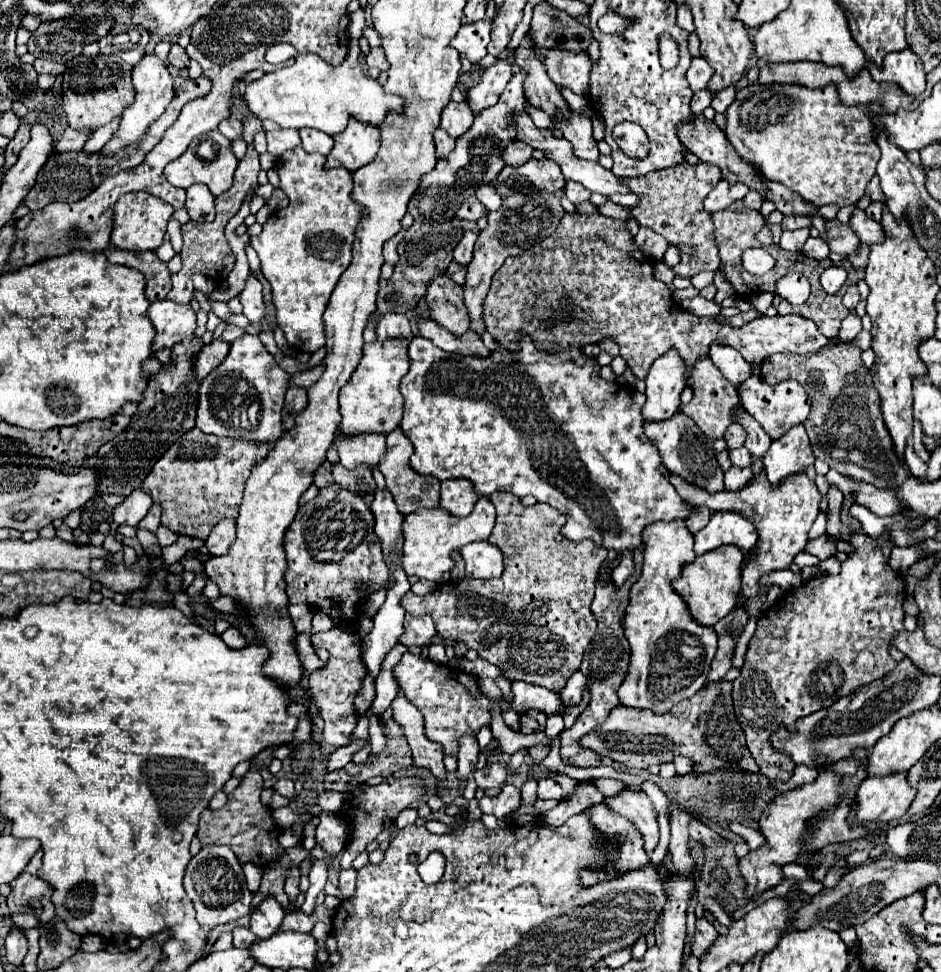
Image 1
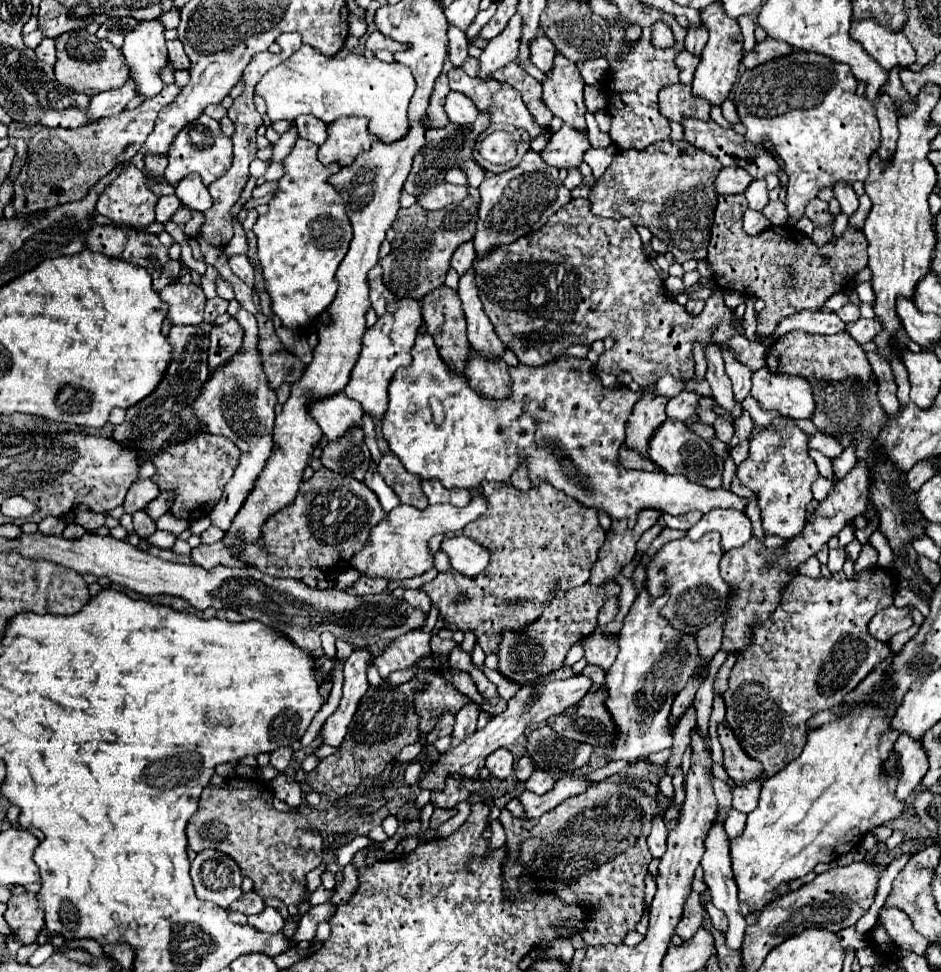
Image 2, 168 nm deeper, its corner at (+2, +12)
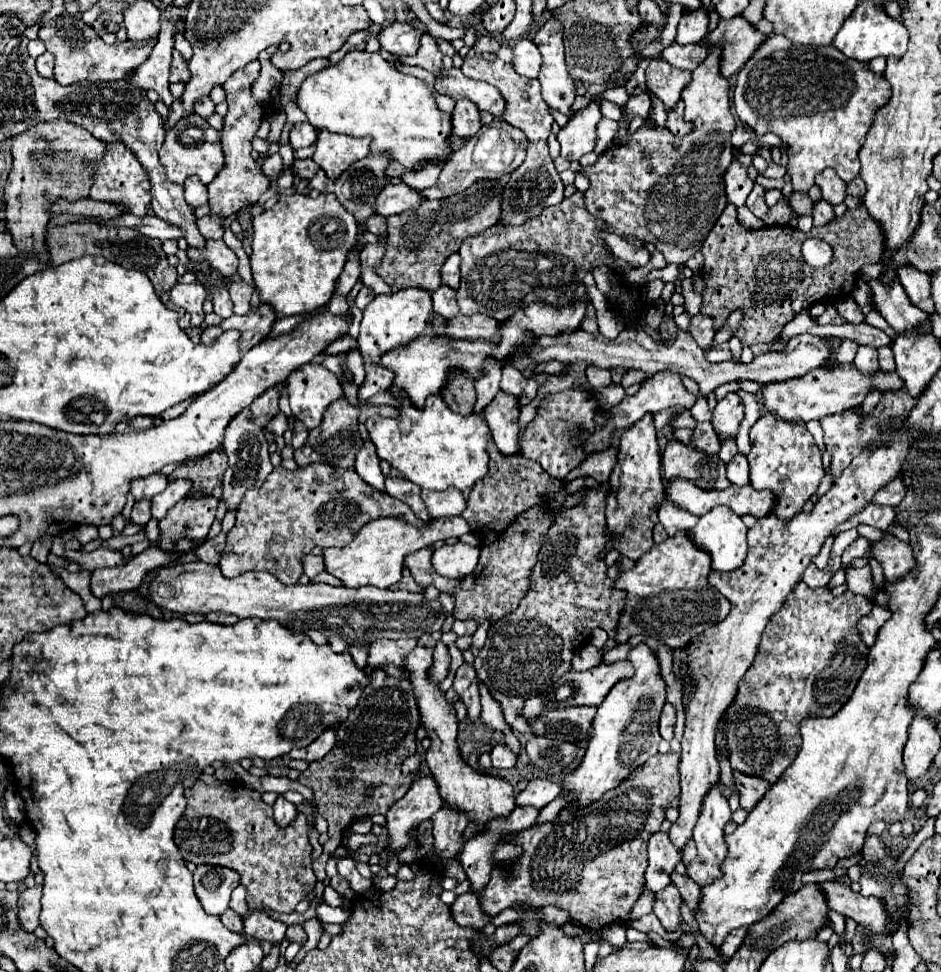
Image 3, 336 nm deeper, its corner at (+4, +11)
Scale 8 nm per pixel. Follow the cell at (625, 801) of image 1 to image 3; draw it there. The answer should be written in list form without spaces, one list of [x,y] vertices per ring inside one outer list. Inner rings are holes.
[[[655,832],[649,838],[647,854],[649,854],[649,866],[645,874],[645,888],[659,892],[671,882],[669,874],[675,870],[677,862],[681,862],[681,852],[675,850],[665,832]]]

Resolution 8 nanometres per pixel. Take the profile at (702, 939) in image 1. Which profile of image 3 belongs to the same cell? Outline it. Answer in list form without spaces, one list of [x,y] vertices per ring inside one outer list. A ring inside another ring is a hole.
[[[669,884],[667,888],[659,890],[655,896],[657,896],[657,900],[653,904],[653,914],[659,918],[659,922],[663,924],[663,928],[667,932],[677,932],[683,924],[683,916],[681,916],[683,898],[681,898],[677,886]]]

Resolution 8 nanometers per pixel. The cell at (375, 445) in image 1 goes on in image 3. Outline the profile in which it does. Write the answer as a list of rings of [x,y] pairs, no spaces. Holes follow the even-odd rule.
[[[303,364],[287,378],[291,412],[307,428],[317,428],[323,422],[325,410],[343,398],[343,388],[333,372],[321,364]]]

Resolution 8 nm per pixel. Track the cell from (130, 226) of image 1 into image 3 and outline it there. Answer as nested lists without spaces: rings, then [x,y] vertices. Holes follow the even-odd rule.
[[[109,144],[109,150],[103,158],[103,162],[97,168],[95,182],[91,186],[91,200],[95,202],[109,202],[119,204],[123,210],[127,210],[133,216],[147,216],[147,210],[151,208],[151,196],[149,196],[149,178],[147,172],[139,166],[137,158],[127,150],[123,144]]]

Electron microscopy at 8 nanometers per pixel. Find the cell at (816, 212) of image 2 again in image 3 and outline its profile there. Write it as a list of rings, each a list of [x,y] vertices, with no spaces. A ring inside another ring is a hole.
[[[793,192],[791,194],[791,206],[799,216],[811,216],[813,214],[813,200],[807,194]]]

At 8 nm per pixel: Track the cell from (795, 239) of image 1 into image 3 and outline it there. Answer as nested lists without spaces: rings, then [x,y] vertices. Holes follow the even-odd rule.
[[[771,34],[751,60],[739,70],[733,104],[741,122],[749,124],[757,136],[775,132],[789,146],[787,174],[791,176],[795,192],[809,192],[815,184],[815,176],[825,168],[833,168],[845,182],[851,182],[859,176],[859,150],[865,142],[865,136],[871,128],[877,106],[883,106],[891,90],[887,80],[881,74],[873,74],[865,62],[855,62],[847,58],[835,46],[799,46]]]

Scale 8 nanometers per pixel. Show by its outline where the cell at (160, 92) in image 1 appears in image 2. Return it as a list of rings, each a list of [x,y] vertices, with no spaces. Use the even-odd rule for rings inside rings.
[[[159,19],[139,21],[133,31],[125,35],[123,55],[131,67],[131,77],[137,81],[137,89],[145,97],[155,97],[163,89],[159,69],[167,63],[167,47],[163,37],[163,23]]]

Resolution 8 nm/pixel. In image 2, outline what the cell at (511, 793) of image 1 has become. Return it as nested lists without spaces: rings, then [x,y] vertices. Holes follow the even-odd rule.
[[[647,757],[593,783],[585,793],[569,797],[557,809],[537,819],[521,821],[507,809],[501,809],[501,823],[507,833],[505,849],[509,849],[509,859],[503,869],[505,901],[517,901],[521,875],[531,875],[537,879],[541,891],[555,893],[561,901],[577,903],[587,909],[589,917],[579,933],[587,945],[621,945],[625,933],[635,929],[635,923],[647,907],[645,875],[653,859],[647,849],[647,837],[651,833],[651,821],[657,815],[665,817],[665,809],[659,801],[633,787],[633,781],[659,785],[663,775],[667,775],[665,765],[657,767]],[[531,837],[539,837],[543,847],[529,865],[521,865],[515,857],[521,849],[521,841]]]

